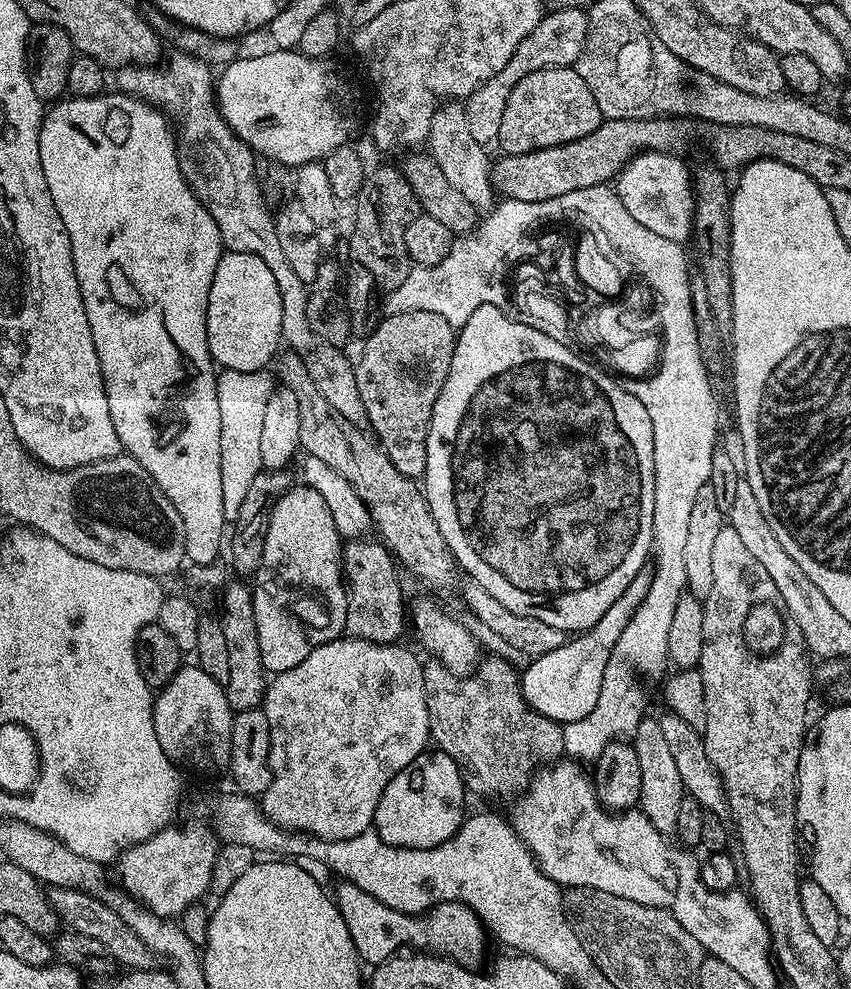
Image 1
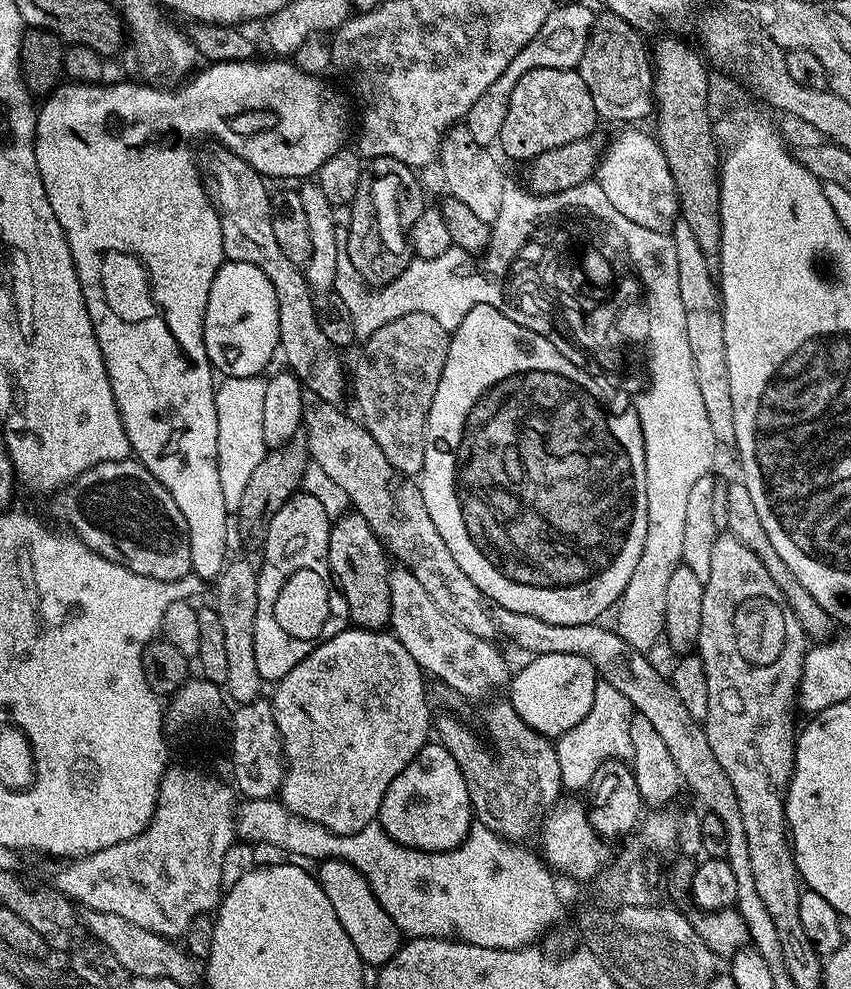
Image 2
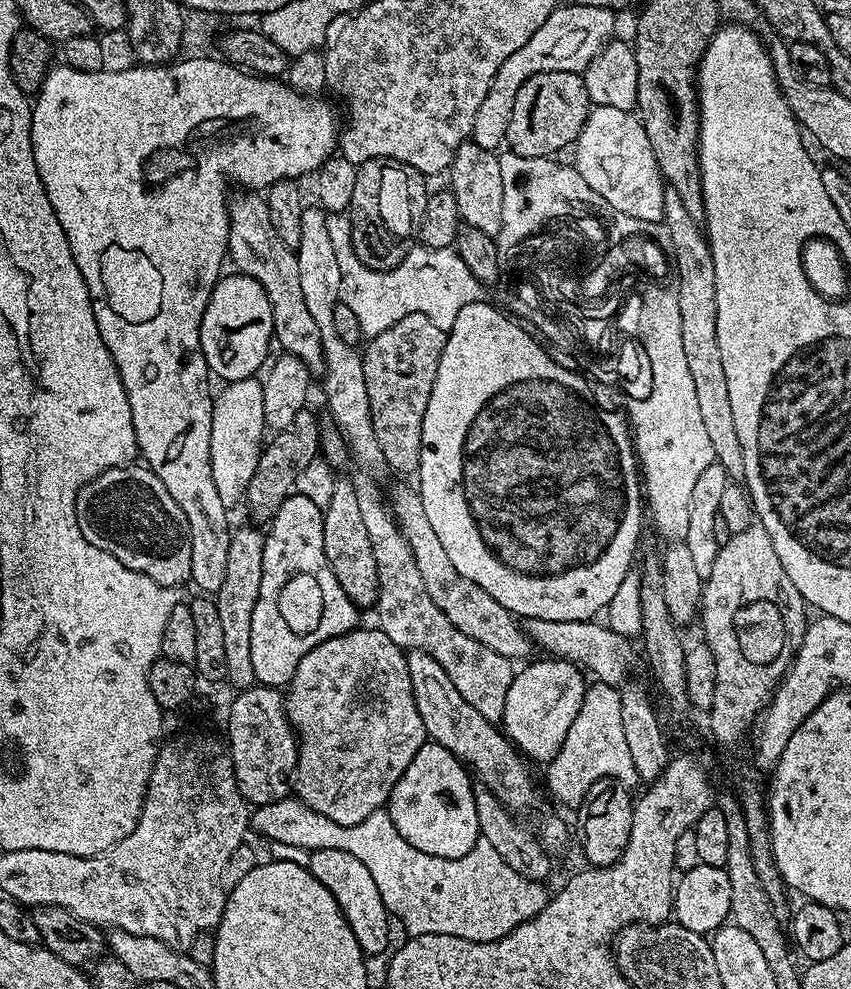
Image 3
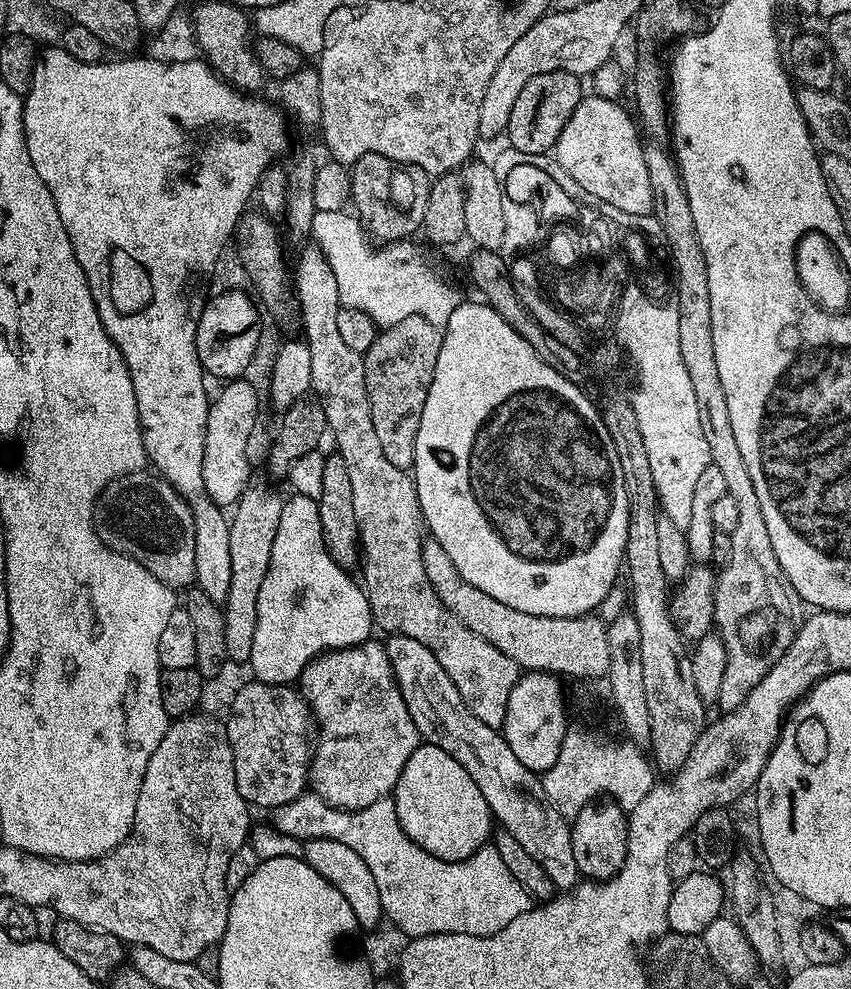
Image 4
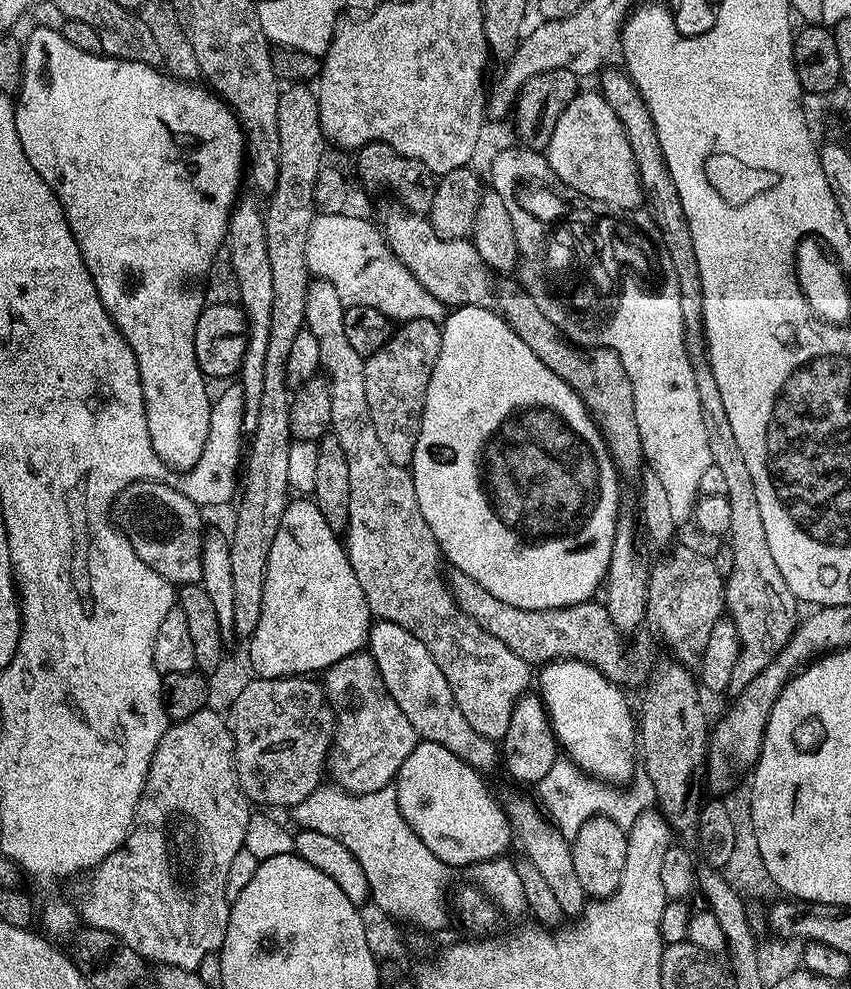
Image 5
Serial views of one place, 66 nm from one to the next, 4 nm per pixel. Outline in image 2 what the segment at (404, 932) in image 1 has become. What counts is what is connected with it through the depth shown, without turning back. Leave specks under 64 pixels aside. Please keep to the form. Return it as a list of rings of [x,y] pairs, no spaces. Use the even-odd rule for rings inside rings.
[[[321,860],[318,864],[318,879],[326,898],[330,898],[330,906],[334,906],[334,914],[338,914],[338,922],[342,922],[342,930],[354,942],[354,950],[358,950],[360,959],[365,965],[382,966],[400,949],[402,933],[396,923],[382,910],[380,900],[372,892],[366,878],[350,862],[341,860]]]

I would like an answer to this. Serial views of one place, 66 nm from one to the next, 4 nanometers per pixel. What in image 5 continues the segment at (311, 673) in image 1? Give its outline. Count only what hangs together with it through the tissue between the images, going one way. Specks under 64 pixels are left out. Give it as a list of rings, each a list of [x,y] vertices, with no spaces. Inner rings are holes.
[[[361,650],[334,662],[322,676],[324,695],[336,711],[336,732],[328,749],[327,775],[331,783],[346,792],[370,794],[389,787],[396,772],[410,758],[410,750],[418,742],[414,726],[406,714],[398,710],[398,702],[390,698],[382,674],[367,650]]]

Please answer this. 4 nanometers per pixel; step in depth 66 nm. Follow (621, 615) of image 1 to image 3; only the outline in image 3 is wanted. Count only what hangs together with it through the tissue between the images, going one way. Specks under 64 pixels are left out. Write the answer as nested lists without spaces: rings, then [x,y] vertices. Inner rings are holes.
[[[544,658],[533,659],[525,663],[524,668],[515,673],[508,691],[509,697],[520,696],[520,701],[513,703],[511,715],[521,716],[524,720],[516,720],[512,728],[520,732],[518,748],[529,761],[537,760],[541,766],[547,765],[558,754],[566,733],[574,718],[578,718],[578,710],[582,706],[582,698],[586,687],[585,673],[568,660]]]

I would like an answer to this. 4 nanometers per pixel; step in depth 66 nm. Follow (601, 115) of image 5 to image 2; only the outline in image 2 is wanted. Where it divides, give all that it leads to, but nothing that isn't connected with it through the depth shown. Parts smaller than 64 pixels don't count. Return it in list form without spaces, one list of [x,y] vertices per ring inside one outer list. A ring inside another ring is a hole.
[[[624,126],[620,133],[603,149],[594,173],[595,183],[602,186],[610,206],[618,210],[620,219],[638,222],[646,230],[671,233],[680,216],[680,199],[666,166],[666,154],[656,143],[655,135],[639,132],[639,127]]]

